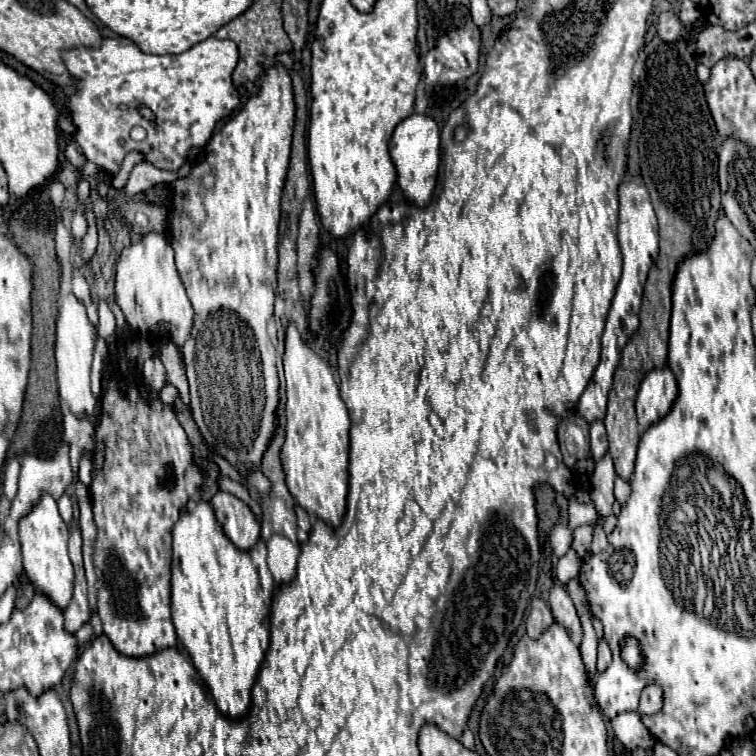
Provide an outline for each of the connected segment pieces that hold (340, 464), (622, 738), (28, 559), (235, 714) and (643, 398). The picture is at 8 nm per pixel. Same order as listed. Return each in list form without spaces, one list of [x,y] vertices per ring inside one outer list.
[[[296,325],[286,329],[284,351],[286,373],[286,437],[280,449],[282,469],[286,473],[286,485],[292,497],[306,513],[316,515],[324,523],[338,527],[346,513],[348,495],[348,409],[340,399],[338,385],[334,381],[330,365],[318,357],[310,345],[302,339]]]
[[[638,711],[632,713],[622,713],[616,719],[612,719],[612,727],[614,727],[614,735],[620,743],[624,743],[626,749],[652,749],[654,747],[654,737],[650,735],[650,731],[644,727],[642,717]]]
[[[42,493],[40,499],[34,503],[32,511],[18,521],[18,533],[24,557],[24,571],[28,579],[58,607],[66,609],[66,603],[70,601],[72,595],[74,571],[68,557],[68,525],[60,517],[56,499],[48,493]]]
[[[188,501],[172,529],[172,623],[182,647],[190,653],[194,667],[208,685],[220,713],[238,719],[246,715],[250,691],[260,671],[260,663],[270,647],[270,603],[274,577],[266,565],[266,545],[248,551],[238,549],[216,521],[208,501]]]
[[[668,367],[650,371],[644,377],[636,397],[638,425],[642,429],[648,429],[652,423],[662,419],[670,411],[676,395],[678,395],[678,385],[674,373]]]

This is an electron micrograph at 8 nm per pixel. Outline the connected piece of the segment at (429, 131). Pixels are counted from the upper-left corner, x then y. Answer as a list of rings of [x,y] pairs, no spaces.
[[[412,113],[400,121],[390,139],[390,155],[398,171],[398,185],[404,191],[406,199],[424,207],[434,193],[436,173],[440,163],[440,129],[438,123],[424,113]]]

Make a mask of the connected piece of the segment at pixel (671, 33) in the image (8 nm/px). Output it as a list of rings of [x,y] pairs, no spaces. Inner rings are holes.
[[[674,9],[660,15],[660,19],[658,19],[658,35],[660,35],[662,41],[668,41],[668,43],[680,39],[682,25],[680,25],[680,19],[678,19]]]

